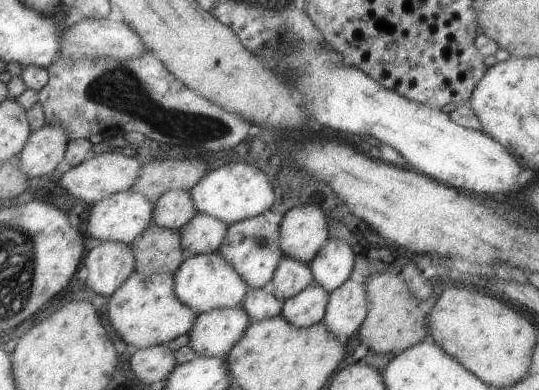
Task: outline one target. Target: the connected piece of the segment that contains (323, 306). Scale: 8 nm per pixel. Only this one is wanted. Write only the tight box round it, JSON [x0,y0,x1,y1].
[280,283,330,327]

